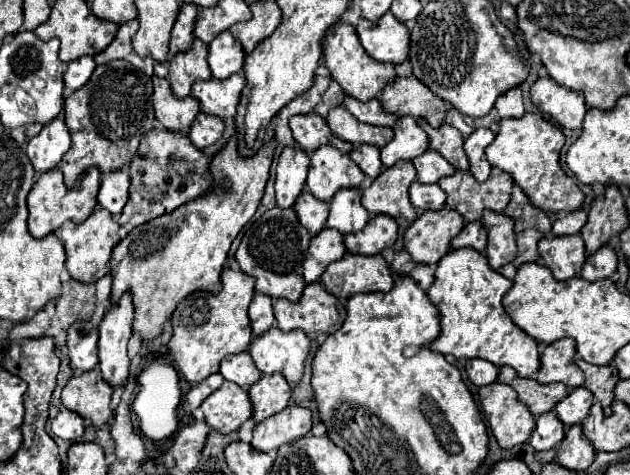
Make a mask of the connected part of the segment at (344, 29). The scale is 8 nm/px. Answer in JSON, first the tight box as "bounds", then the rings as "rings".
{"bounds":[323,23,397,103],"rings":[[[335,23],[329,33],[325,35],[323,41],[323,63],[325,67],[331,71],[331,77],[341,85],[341,89],[361,101],[367,103],[373,97],[379,97],[381,91],[387,87],[387,83],[393,83],[393,79],[397,77],[395,73],[395,65],[393,63],[377,63],[375,59],[371,59],[365,49],[359,43],[359,37],[355,33],[355,27],[345,25],[345,23]]]}

